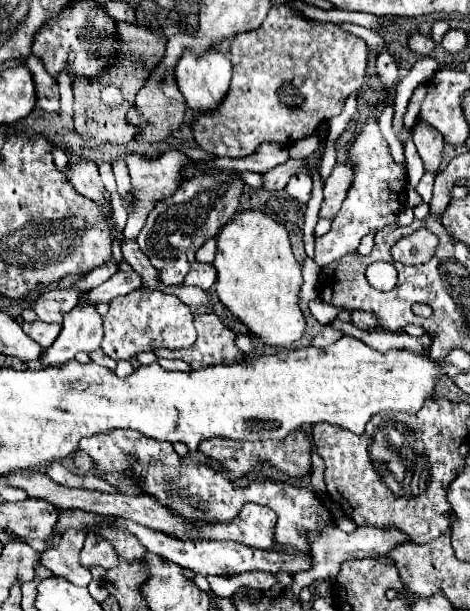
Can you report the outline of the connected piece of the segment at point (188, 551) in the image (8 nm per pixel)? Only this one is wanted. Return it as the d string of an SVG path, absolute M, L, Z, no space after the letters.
M114 519L114 527L132 533L150 553L156 553L160 557L166 557L168 561L192 569L194 573L200 575L222 575L222 573L246 573L246 571L270 571L270 573L280 573L286 571L290 575L310 569L312 565L312 557L310 555L286 555L286 553L276 553L276 551L264 551L264 549L252 549L234 541L182 541L176 539L172 535L160 533L156 529L146 529L134 521L126 521L126 519Z

